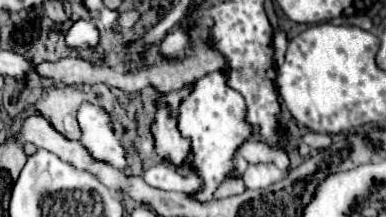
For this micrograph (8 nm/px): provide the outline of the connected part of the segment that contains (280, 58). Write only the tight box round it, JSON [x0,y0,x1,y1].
[273,30,288,66]

